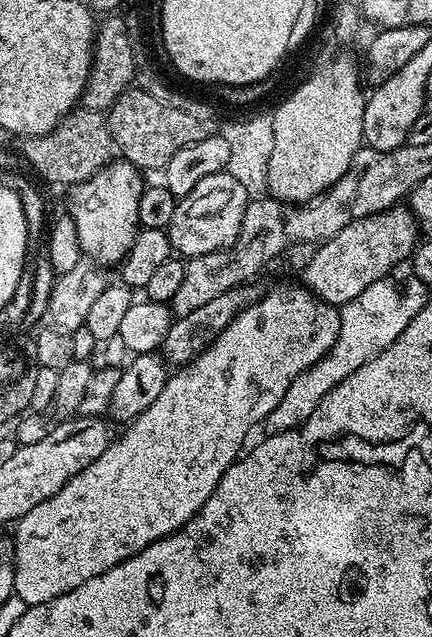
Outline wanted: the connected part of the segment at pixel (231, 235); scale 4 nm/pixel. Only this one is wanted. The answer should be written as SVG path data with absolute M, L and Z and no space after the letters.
M229 172L204 176L188 196L176 203L174 214L166 229L171 249L183 259L204 256L230 245L238 237L248 201L248 186Z

